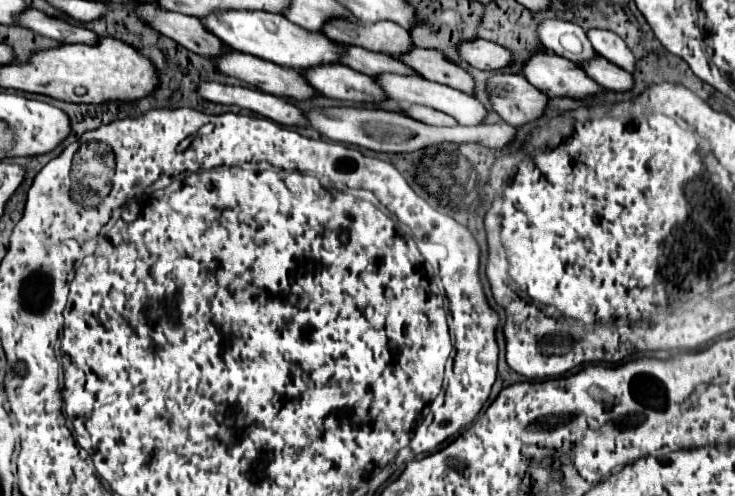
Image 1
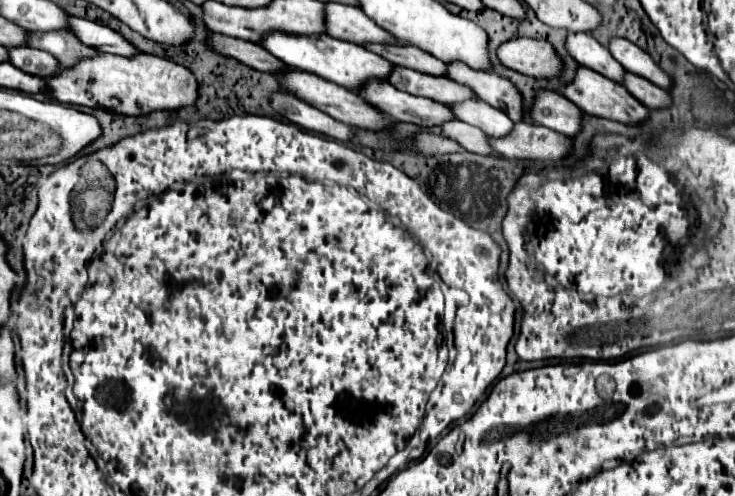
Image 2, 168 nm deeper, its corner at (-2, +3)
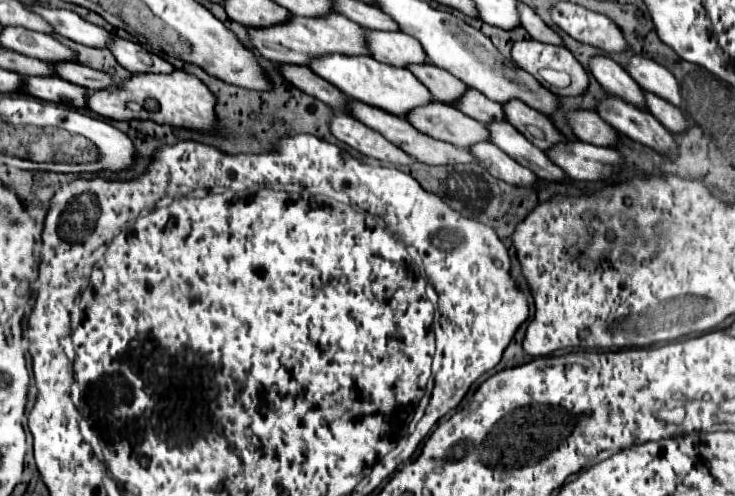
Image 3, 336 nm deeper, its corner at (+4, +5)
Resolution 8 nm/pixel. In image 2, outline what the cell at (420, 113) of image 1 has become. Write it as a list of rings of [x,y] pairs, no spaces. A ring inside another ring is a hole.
[[[458,119],[444,121],[444,125],[440,125],[440,129],[442,129],[444,135],[448,135],[448,137],[460,141],[460,145],[466,147],[466,151],[480,153],[480,155],[500,157],[498,153],[494,153],[494,151],[488,147],[486,135],[484,135],[480,129],[476,129],[476,127],[468,125],[468,123],[464,123],[464,121],[458,121]]]

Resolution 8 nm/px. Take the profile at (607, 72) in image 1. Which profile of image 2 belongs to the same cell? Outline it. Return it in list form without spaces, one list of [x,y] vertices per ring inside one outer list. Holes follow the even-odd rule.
[[[624,73],[622,85],[628,89],[628,93],[632,93],[642,105],[646,105],[650,109],[660,109],[660,107],[668,107],[670,105],[668,91],[660,89],[660,87],[656,87],[652,83],[648,83],[640,75]]]

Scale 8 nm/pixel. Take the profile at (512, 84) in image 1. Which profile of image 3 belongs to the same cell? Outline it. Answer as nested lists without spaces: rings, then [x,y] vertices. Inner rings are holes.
[[[572,111],[568,113],[568,119],[580,141],[600,147],[616,147],[620,143],[620,133],[592,111]]]

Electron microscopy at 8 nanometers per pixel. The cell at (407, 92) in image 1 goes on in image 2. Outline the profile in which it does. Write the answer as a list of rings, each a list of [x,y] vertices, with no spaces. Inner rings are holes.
[[[472,97],[466,101],[450,103],[448,109],[454,113],[456,119],[470,123],[474,127],[480,127],[490,137],[504,137],[512,131],[512,121],[508,119],[508,115],[504,111],[488,105],[486,101]]]

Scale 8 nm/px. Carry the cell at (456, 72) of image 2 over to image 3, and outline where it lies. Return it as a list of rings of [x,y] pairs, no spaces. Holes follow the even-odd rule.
[[[518,99],[506,103],[504,111],[506,111],[508,123],[514,125],[530,143],[534,143],[542,151],[548,151],[550,147],[554,147],[554,143],[562,143],[562,139],[566,139],[552,125],[552,121],[548,117],[540,115],[538,111],[530,109],[528,105],[524,105]]]

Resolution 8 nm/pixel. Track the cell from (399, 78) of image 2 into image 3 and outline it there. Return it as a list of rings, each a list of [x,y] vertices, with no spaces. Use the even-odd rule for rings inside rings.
[[[468,89],[466,95],[456,103],[456,107],[480,123],[506,121],[502,105],[496,101],[490,101],[488,97],[484,97],[480,91],[474,91],[474,89]]]

